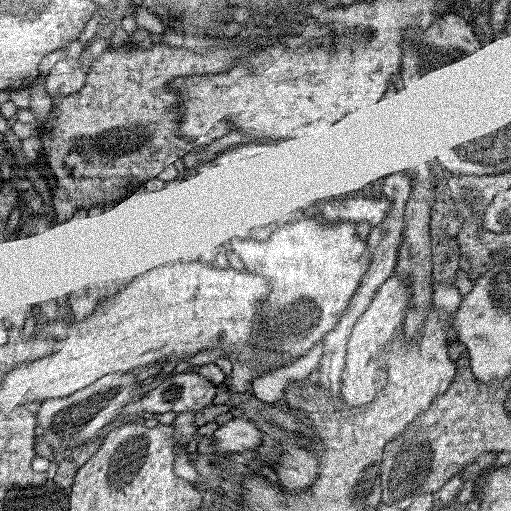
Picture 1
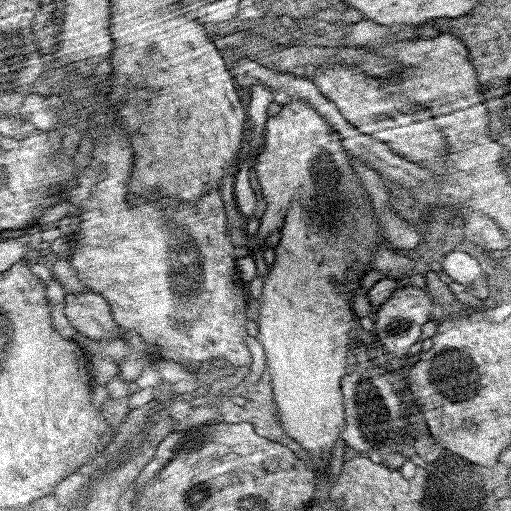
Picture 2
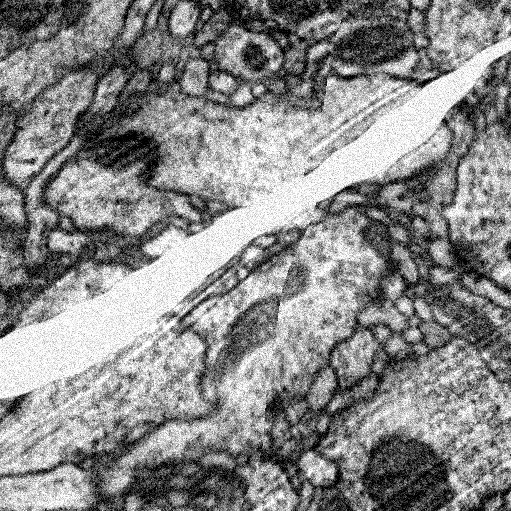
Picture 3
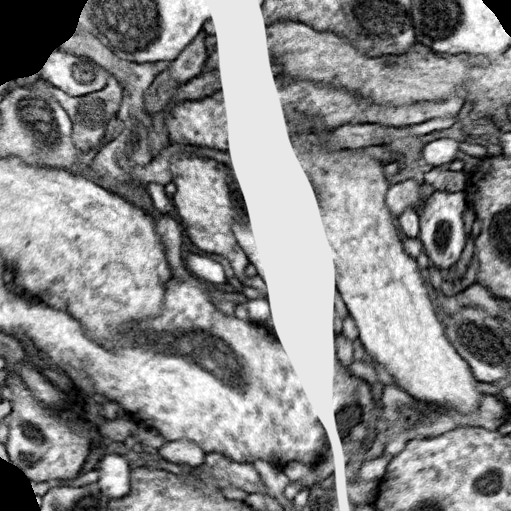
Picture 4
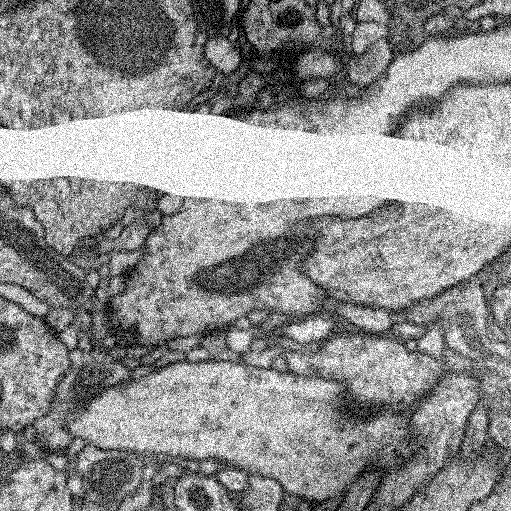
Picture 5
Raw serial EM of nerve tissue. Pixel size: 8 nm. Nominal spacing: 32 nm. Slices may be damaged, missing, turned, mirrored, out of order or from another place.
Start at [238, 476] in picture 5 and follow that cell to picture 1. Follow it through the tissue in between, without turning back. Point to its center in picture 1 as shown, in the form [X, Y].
[210, 371]

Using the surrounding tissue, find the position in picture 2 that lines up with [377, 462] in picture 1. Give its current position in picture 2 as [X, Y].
[501, 152]

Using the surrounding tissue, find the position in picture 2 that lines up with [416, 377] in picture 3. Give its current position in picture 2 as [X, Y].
[70, 382]

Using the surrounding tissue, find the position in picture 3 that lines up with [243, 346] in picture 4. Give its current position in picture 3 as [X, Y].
[266, 291]

